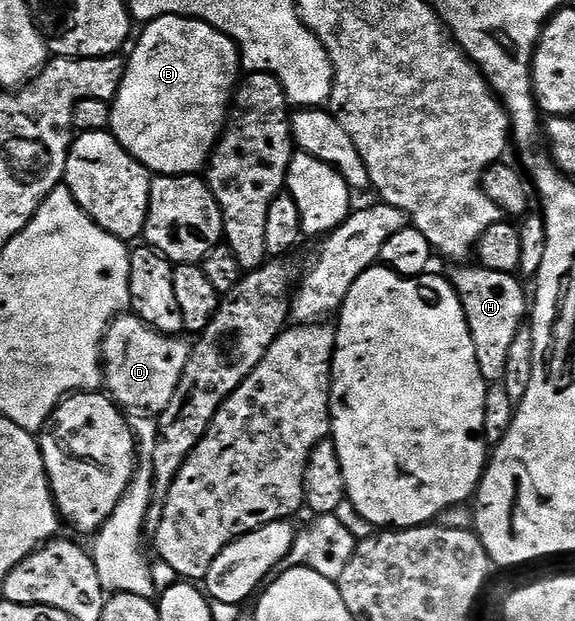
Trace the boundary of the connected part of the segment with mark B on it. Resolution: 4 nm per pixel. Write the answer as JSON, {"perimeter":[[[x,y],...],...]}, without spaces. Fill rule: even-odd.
{"perimeter":[[[160,16],[148,21],[144,25],[141,37],[132,45],[133,53],[125,60],[125,73],[123,82],[119,86],[117,95],[111,101],[111,122],[108,131],[120,142],[126,151],[130,153],[139,163],[149,170],[150,173],[162,176],[191,176],[200,173],[209,163],[209,157],[213,154],[213,149],[217,147],[218,140],[221,139],[222,132],[225,131],[225,122],[229,118],[229,110],[233,102],[233,97],[239,87],[239,81],[243,76],[241,66],[241,51],[237,48],[237,43],[227,34],[215,30],[202,20],[193,20],[189,16]]]}

